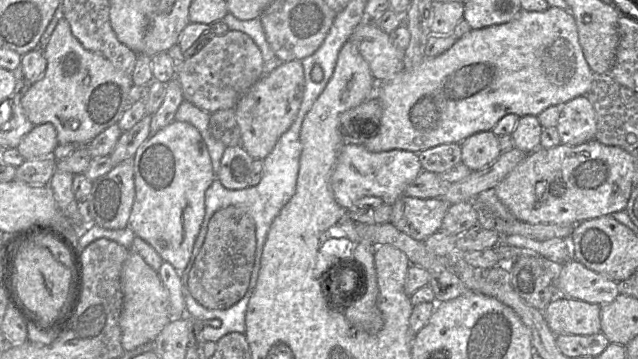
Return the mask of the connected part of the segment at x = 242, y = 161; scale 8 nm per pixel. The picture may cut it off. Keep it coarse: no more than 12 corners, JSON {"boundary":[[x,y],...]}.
{"boundary":[[226,147],[217,178],[229,190],[249,187],[254,159]]}

